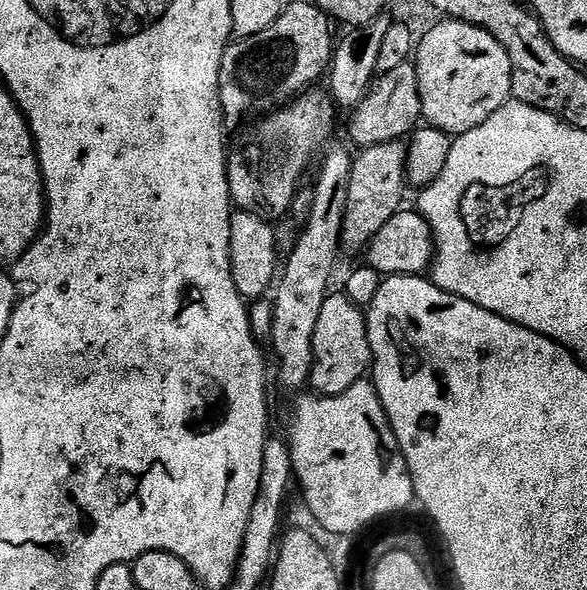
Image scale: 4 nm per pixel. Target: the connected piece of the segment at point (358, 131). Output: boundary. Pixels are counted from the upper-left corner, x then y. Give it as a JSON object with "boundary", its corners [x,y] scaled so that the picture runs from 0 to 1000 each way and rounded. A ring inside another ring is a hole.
{"boundary":[[[695,103],[678,110],[668,122],[647,125],[637,136],[632,153],[615,171],[615,178],[603,183],[598,236],[612,253],[649,246],[671,236],[692,237],[716,214],[719,193],[710,117],[705,105]]]}

